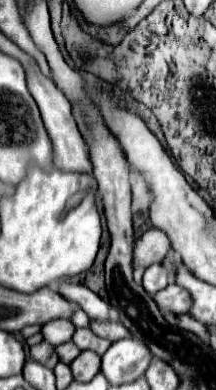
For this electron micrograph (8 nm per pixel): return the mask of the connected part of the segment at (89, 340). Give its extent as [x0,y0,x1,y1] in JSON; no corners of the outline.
[73,329,111,355]

